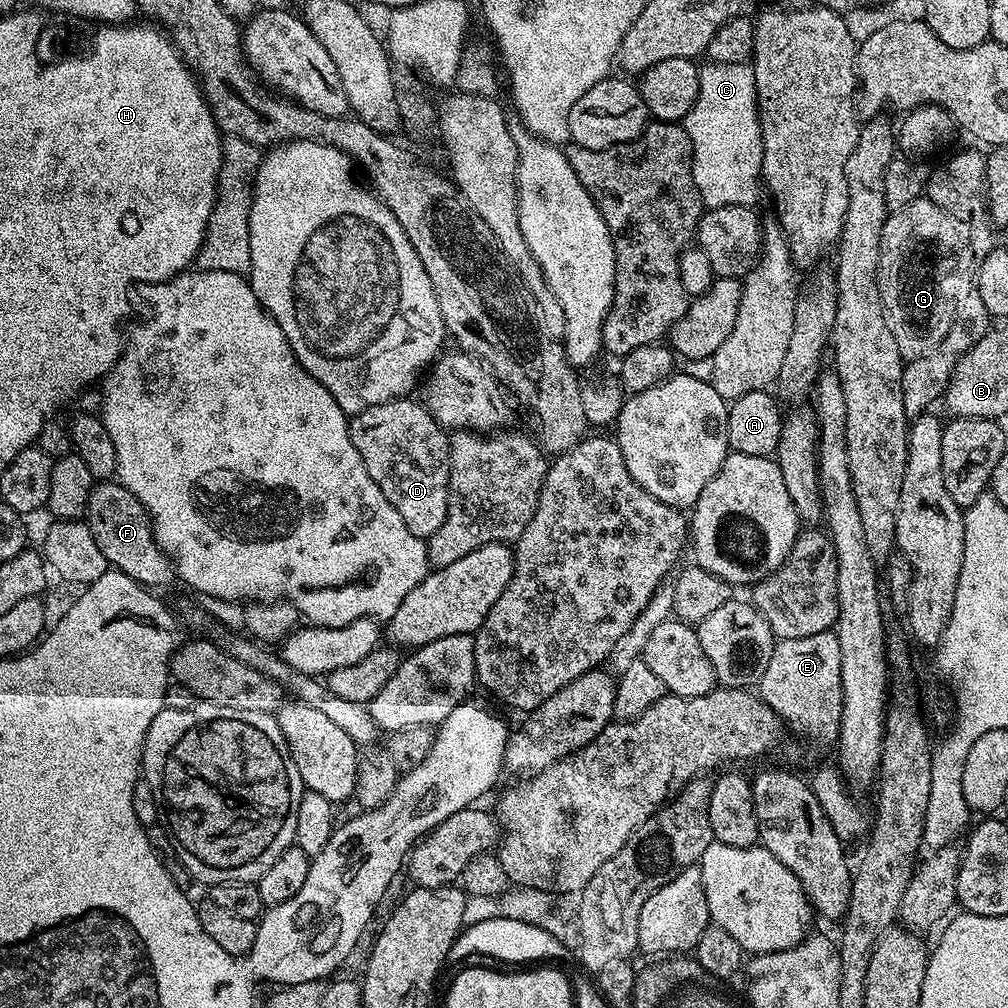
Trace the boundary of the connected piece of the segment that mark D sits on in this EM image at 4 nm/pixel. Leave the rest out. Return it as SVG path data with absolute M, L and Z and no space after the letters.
M401 398L382 402L378 406L370 406L366 410L355 413L349 419L350 442L354 442L354 450L362 454L362 462L366 462L366 470L374 482L378 482L378 490L386 494L386 502L402 514L402 522L410 526L410 534L421 538L433 536L446 522L446 506L448 505L448 487L450 486L450 450L448 449L449 433L441 428L423 403L412 401L412 398Z

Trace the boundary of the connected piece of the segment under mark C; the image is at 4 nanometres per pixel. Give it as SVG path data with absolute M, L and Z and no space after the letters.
M708 62L705 65L700 68L698 98L682 121L692 143L694 186L698 186L698 194L708 208L721 208L722 206L746 208L755 205L756 195L762 192L760 167L764 147L760 133L760 109L756 103L754 70L748 62L742 64Z

